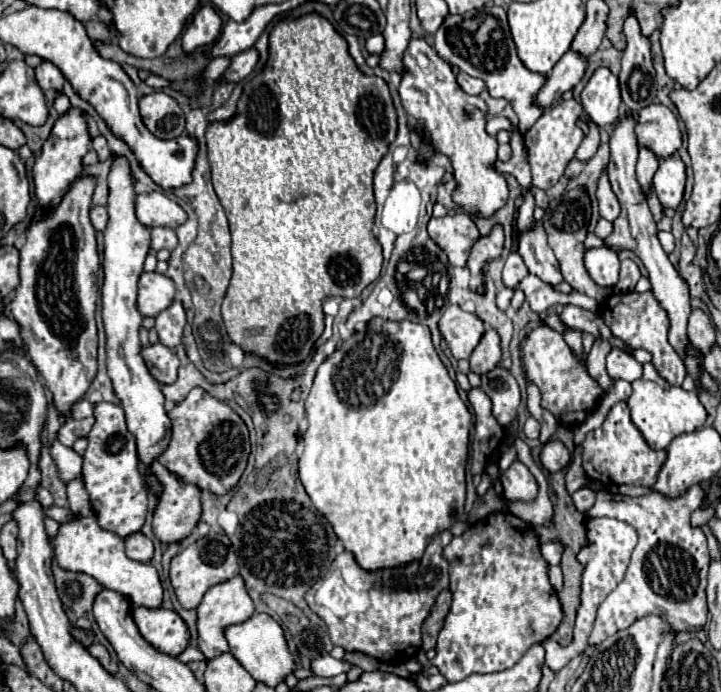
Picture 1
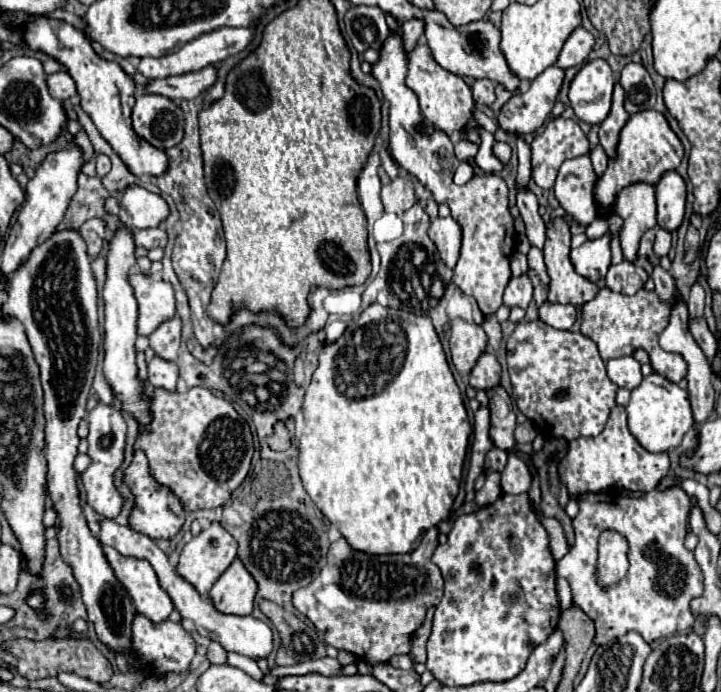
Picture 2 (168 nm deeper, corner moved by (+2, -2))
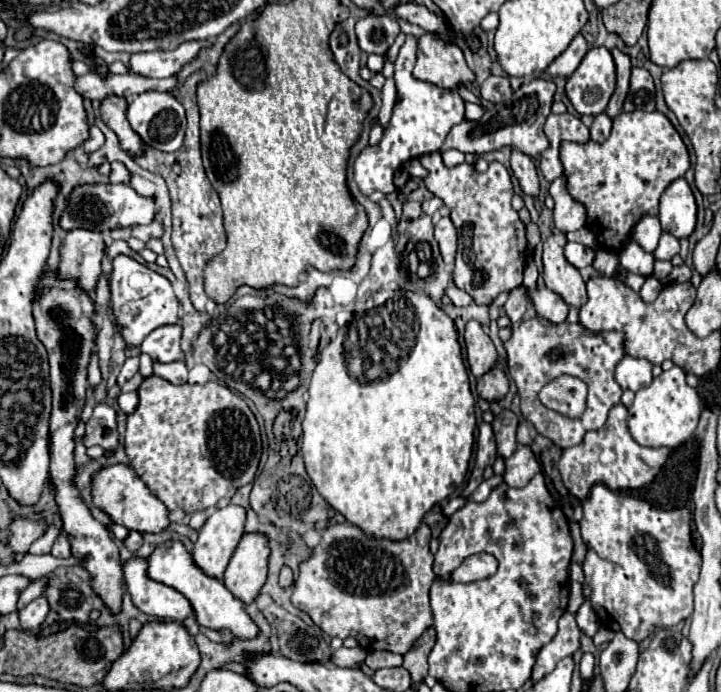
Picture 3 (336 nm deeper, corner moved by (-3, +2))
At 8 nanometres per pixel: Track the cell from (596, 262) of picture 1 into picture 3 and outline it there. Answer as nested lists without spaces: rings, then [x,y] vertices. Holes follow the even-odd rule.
[[[567,243],[565,245],[565,257],[571,265],[575,265],[577,269],[589,267],[595,261],[595,249],[589,249],[581,243]]]

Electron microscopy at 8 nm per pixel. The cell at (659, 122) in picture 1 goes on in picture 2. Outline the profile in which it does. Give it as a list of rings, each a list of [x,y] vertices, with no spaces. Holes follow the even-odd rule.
[[[654,109],[640,111],[630,115],[628,123],[620,131],[620,139],[616,145],[616,157],[608,159],[608,167],[602,177],[594,183],[594,203],[598,207],[598,215],[610,215],[616,203],[618,193],[634,183],[650,183],[656,185],[666,171],[678,169],[684,157],[684,147],[676,133],[670,129],[666,117]]]

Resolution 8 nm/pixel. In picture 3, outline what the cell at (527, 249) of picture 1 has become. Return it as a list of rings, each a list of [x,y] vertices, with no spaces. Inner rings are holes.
[[[513,151],[511,155],[511,171],[517,177],[521,189],[529,197],[539,197],[539,179],[537,179],[537,167],[533,159],[521,151]]]

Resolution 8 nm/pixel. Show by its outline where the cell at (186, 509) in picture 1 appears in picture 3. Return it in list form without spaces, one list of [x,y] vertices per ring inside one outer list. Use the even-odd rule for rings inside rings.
[[[119,463],[107,469],[101,469],[93,479],[93,501],[99,509],[103,509],[115,523],[139,531],[139,533],[161,533],[169,527],[169,509],[161,503],[161,499],[137,477],[131,465]]]

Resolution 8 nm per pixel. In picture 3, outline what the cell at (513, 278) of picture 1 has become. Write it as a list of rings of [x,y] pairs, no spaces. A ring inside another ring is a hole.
[[[519,285],[515,287],[511,293],[509,293],[509,299],[505,303],[505,313],[509,315],[511,323],[519,323],[521,317],[525,315],[525,309],[529,305],[529,289],[525,285]]]

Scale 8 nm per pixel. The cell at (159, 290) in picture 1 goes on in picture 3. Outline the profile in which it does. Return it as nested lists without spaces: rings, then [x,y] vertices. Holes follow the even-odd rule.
[[[119,255],[113,259],[113,279],[111,279],[111,307],[113,317],[121,327],[121,335],[127,345],[137,347],[141,341],[157,327],[177,323],[179,319],[179,301],[173,293],[171,283],[151,271],[149,267],[133,261],[127,255]]]

